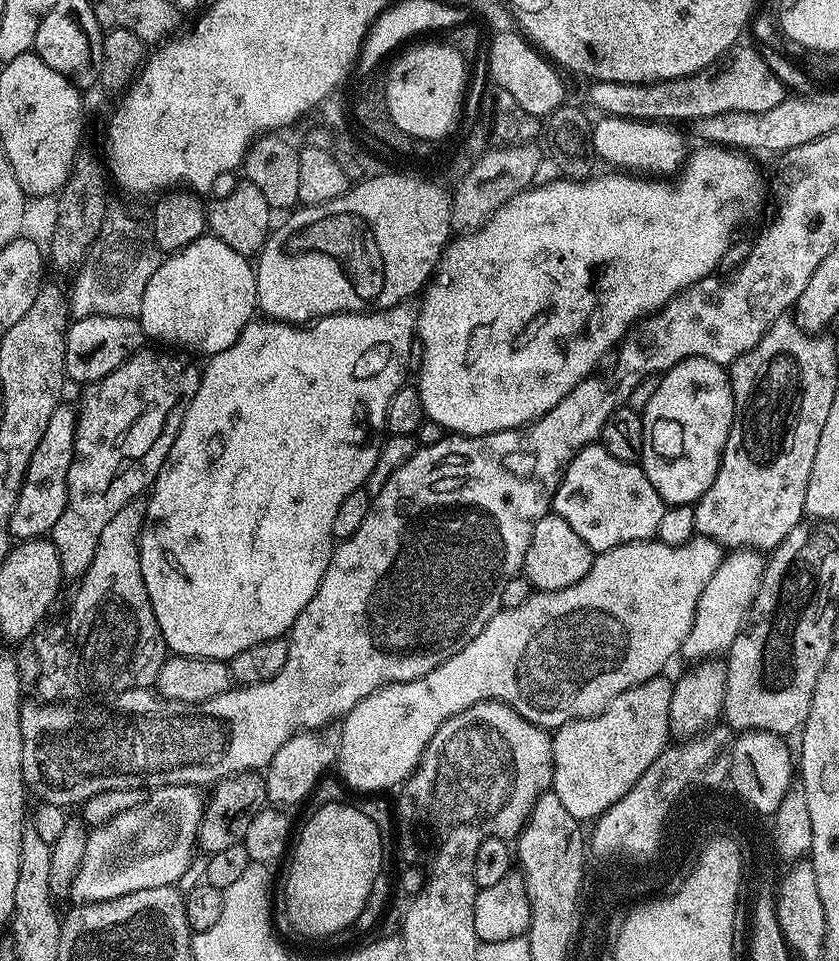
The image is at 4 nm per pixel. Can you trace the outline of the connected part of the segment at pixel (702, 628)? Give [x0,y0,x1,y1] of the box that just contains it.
[679,550,765,662]

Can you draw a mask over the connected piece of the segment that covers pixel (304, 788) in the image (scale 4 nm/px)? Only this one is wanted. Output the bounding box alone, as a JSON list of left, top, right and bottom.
[264,722,340,806]

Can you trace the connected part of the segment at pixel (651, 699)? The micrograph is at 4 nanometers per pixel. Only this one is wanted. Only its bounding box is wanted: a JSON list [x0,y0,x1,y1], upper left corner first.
[551,674,673,821]

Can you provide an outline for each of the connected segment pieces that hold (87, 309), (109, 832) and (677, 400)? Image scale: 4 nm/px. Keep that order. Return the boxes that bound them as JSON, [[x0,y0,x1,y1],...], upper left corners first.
[[70,215,162,320],[71,785,205,902],[638,356,734,505]]

